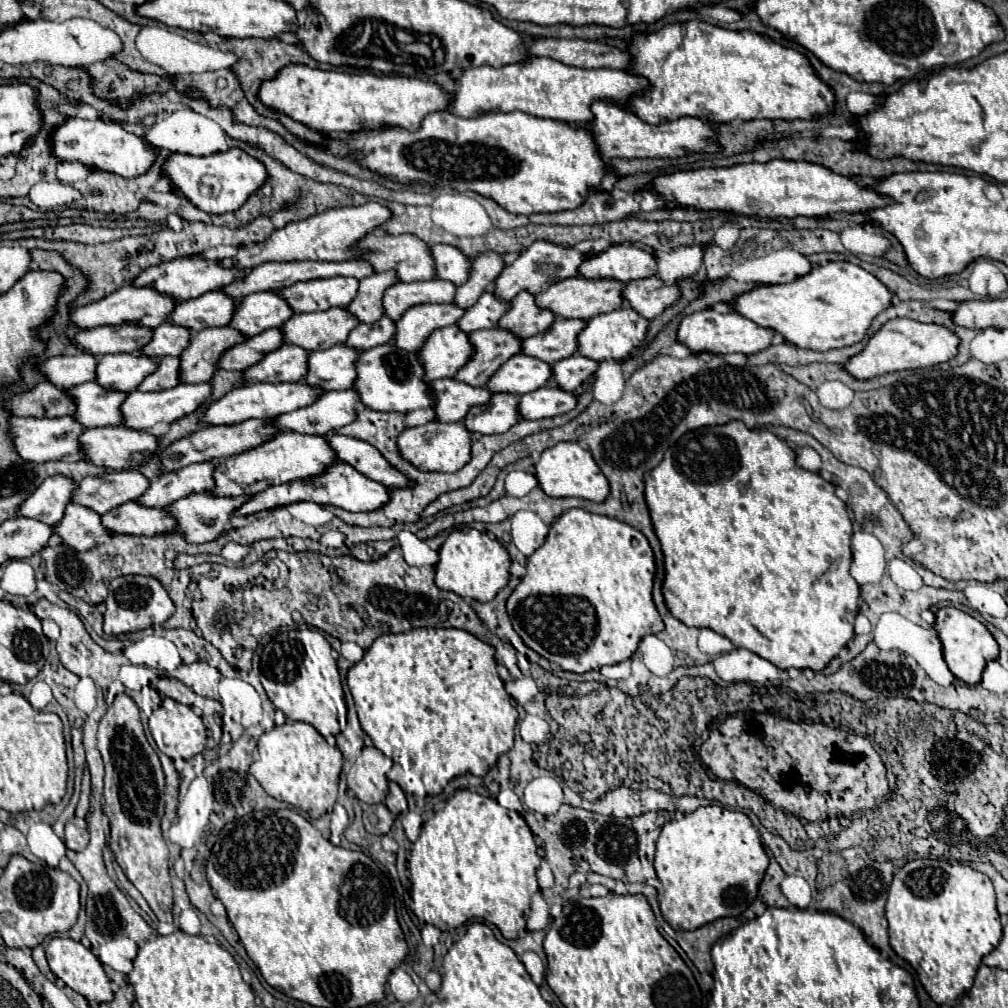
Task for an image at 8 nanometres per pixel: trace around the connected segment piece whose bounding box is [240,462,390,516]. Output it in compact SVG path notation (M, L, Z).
M340 462L340 466L332 466L332 470L328 470L328 474L324 474L324 478L310 478L308 482L296 480L296 482L288 482L284 486L272 486L272 490L264 490L264 492L256 494L256 498L252 498L252 502L248 502L248 506L244 506L244 510L240 510L240 516L254 514L264 508L300 502L300 500L310 500L310 502L318 502L318 504L326 504L326 506L338 506L338 508L344 508L350 512L372 512L372 510L382 508L390 500L390 490L384 484L366 478L362 472L358 472L350 464Z

